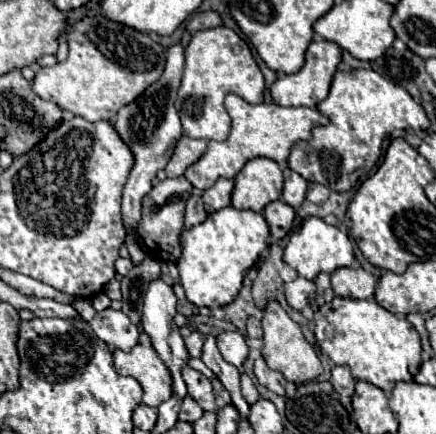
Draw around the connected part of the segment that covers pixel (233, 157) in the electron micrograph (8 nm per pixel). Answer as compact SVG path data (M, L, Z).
M237 95L225 97L225 109L231 117L231 133L229 133L227 141L223 141L223 143L209 141L207 151L201 155L201 159L197 163L189 165L185 171L185 177L197 189L209 189L221 177L233 179L241 171L241 167L249 159L255 159L255 157L267 157L267 159L273 159L277 163L287 161L289 149L295 141L309 141L311 129L315 125L329 123L313 107L281 107L275 103L249 105Z

